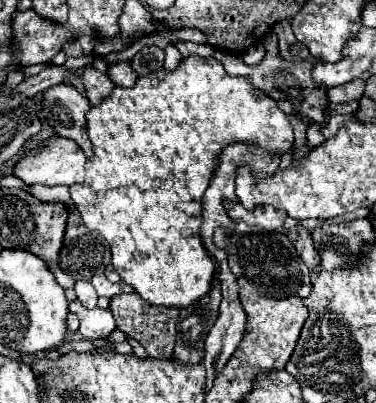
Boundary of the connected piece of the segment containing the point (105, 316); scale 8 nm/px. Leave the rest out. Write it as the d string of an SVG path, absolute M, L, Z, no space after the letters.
M79 300L69 302L69 312L77 314L79 318L79 334L87 340L101 340L107 338L115 330L115 318L111 310L101 308L83 308Z

